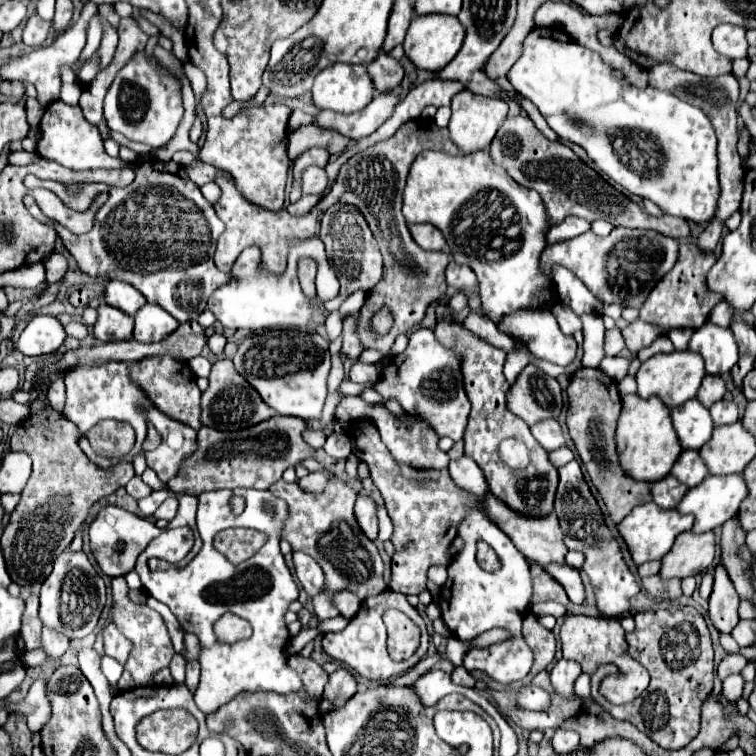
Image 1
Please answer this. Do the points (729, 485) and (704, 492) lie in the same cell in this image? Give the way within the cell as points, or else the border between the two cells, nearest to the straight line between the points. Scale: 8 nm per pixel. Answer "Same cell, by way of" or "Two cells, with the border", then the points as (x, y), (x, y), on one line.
Same cell, by way of (715, 496)

